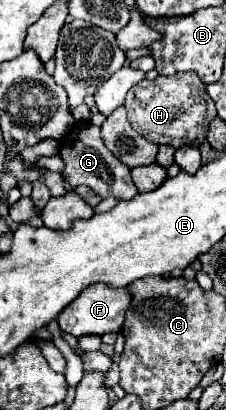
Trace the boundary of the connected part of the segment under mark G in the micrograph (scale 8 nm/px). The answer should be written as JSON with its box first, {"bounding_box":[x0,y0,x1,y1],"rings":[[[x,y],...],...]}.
{"bounding_box":[60,123,138,201],"rings":[[[78,123],[74,127],[74,131],[62,141],[60,147],[60,155],[66,163],[62,175],[64,179],[72,185],[88,185],[96,195],[100,195],[102,199],[106,197],[116,197],[120,201],[128,201],[134,195],[138,195],[136,185],[130,179],[130,169],[126,165],[122,165],[104,145],[102,135],[100,135],[100,127],[90,125],[90,123]]]}

